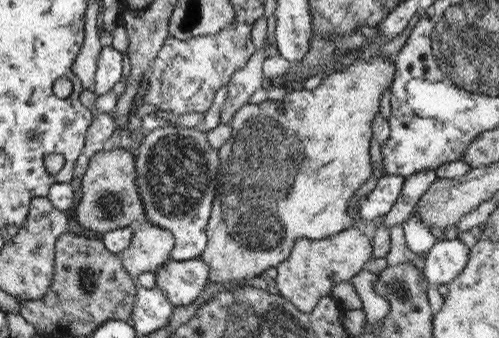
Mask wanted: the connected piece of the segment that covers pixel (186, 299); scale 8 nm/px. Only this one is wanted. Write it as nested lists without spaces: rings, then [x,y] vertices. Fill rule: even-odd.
[[[199,257],[189,261],[169,259],[155,271],[159,289],[171,307],[191,305],[209,283],[209,267]]]

